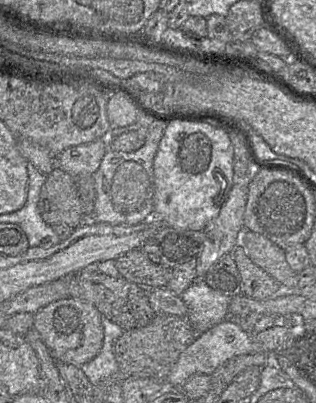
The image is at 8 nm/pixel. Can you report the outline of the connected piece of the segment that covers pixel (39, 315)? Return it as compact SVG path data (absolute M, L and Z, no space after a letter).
M73 297L54 301L36 312L33 328L40 334L55 361L76 367L94 359L103 346L104 328L100 312L91 303Z

